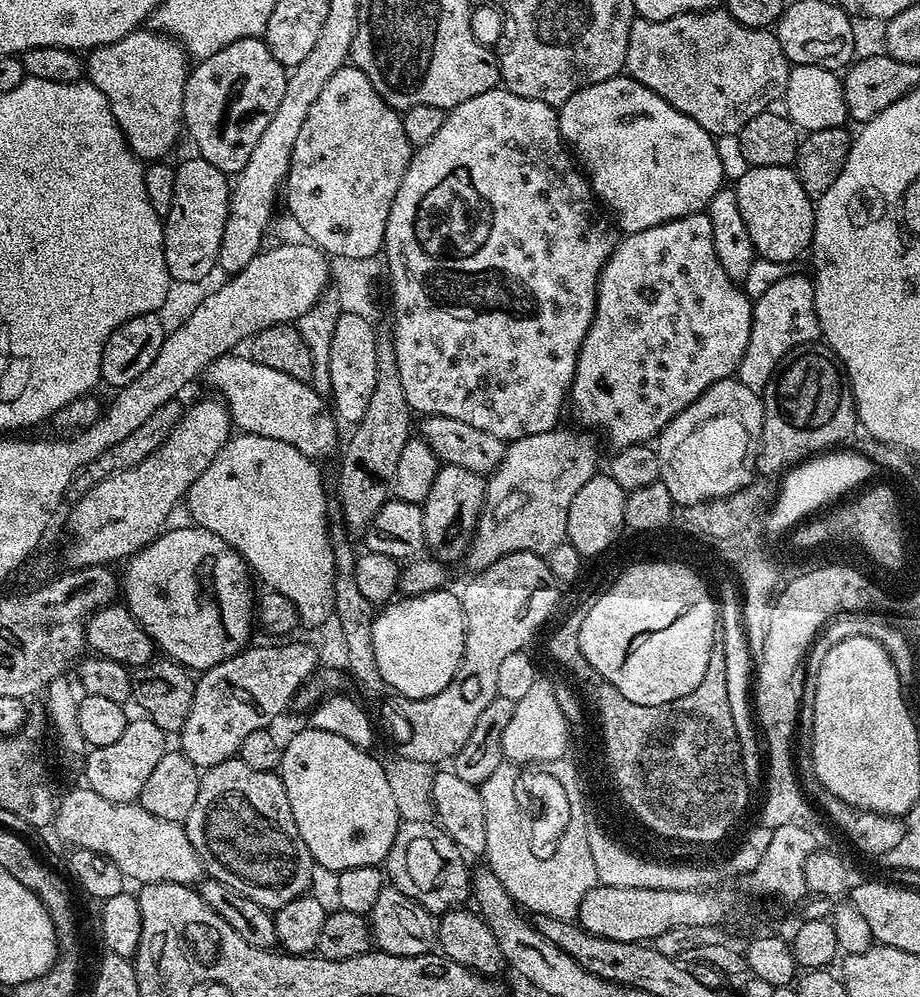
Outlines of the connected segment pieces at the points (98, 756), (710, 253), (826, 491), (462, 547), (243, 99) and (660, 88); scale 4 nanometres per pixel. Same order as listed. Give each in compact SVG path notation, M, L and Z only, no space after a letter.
M151 718L144 720L129 719L126 730L110 746L98 746L84 756L82 768L84 768L83 783L94 790L94 794L102 794L110 802L122 802L131 804L139 801L142 794L142 786L150 779L150 773L154 766L162 759L166 751L166 733L160 729Z
M696 212L693 216L683 216L677 220L667 221L662 225L641 232L629 232L617 243L602 274L600 285L596 291L596 313L592 319L590 330L576 355L576 373L572 379L570 404L576 407L576 412L584 416L588 408L596 419L596 424L608 435L613 449L647 444L659 436L661 430L675 418L690 402L694 402L714 382L727 380L735 373L742 362L742 354L746 354L746 342L750 342L750 326L752 325L753 301L749 299L743 287L737 286L734 281L722 270L722 262L718 262L718 254L714 254L714 238L710 218L704 212Z
M828 450L805 460L795 468L789 468L782 476L785 481L784 487L781 488L783 496L772 517L771 528L779 534L796 528L805 518L819 513L824 508L823 504L838 499L843 492L848 492L851 488L863 489L873 479L872 471L874 471L872 460L860 451L851 450Z
M443 465L434 478L434 486L430 494L424 499L424 542L429 549L433 548L435 555L441 561L456 560L465 555L472 537L476 534L476 523L480 520L480 511L484 508L485 477L474 474L470 470L462 470L462 466Z
M260 38L230 42L218 54L199 61L189 71L184 87L183 122L186 136L196 143L198 155L226 174L238 174L246 166L254 146L258 146L262 130L270 126L287 81L288 72Z
M723 7L711 8L708 12L687 12L686 14L678 14L674 18L666 18L665 20L645 20L643 18L633 19L630 26L630 38L626 46L626 58L624 66L627 75L631 76L642 86L646 86L650 90L654 90L654 94L658 94L658 98L662 98L670 106L674 106L682 114L686 114L686 118L690 118L694 122L698 122L698 126L702 126L702 130L706 130L713 138L721 138L720 136L735 137L746 126L746 122L750 122L750 118L754 118L758 114L769 111L773 107L772 104L781 99L787 88L787 76L790 69L786 54L782 50L782 46L778 42L775 31L768 28L751 28L742 22L738 22Z

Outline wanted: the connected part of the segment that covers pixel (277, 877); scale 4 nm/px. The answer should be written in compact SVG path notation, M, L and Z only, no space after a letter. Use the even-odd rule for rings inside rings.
M238 758L227 760L226 762L216 764L214 767L207 769L200 777L198 798L195 800L194 806L190 810L186 821L186 827L190 842L194 846L194 850L200 856L200 863L203 871L207 873L211 879L222 882L230 890L234 890L238 895L246 897L250 902L258 902L258 906L269 910L275 910L286 906L290 902L294 902L311 889L308 887L312 884L312 868L314 869L314 861L310 850L306 850L306 842L302 842L302 834L298 834L298 826L294 826L294 814L290 810L290 798L286 798L286 786L282 786L282 782L276 772L254 770L250 766L246 766L246 762L242 762Z

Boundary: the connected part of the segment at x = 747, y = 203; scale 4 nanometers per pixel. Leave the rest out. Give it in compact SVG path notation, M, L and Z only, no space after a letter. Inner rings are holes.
M751 166L743 169L740 181L734 184L738 198L738 210L742 210L742 219L746 221L746 230L750 230L750 242L754 242L757 257L772 262L791 265L800 255L807 253L812 246L816 209L814 202L802 190L802 182L798 182L795 171L788 166Z

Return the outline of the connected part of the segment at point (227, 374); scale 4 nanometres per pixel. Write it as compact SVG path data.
M231 352L212 361L204 371L204 379L219 391L217 393L223 398L232 423L239 431L286 442L317 462L337 451L337 417L329 401L315 392L311 383L291 378L274 367L263 366L251 356L238 355Z

